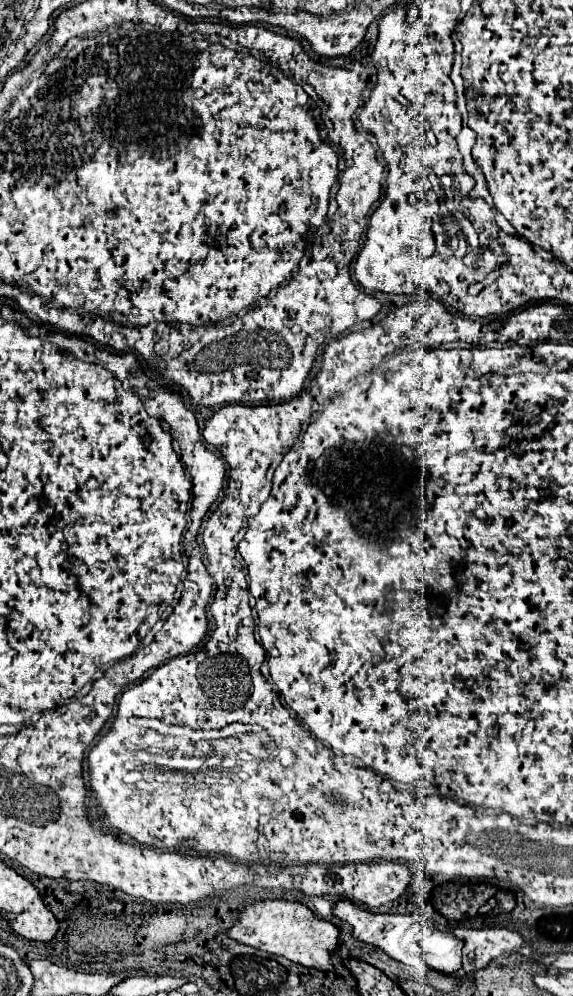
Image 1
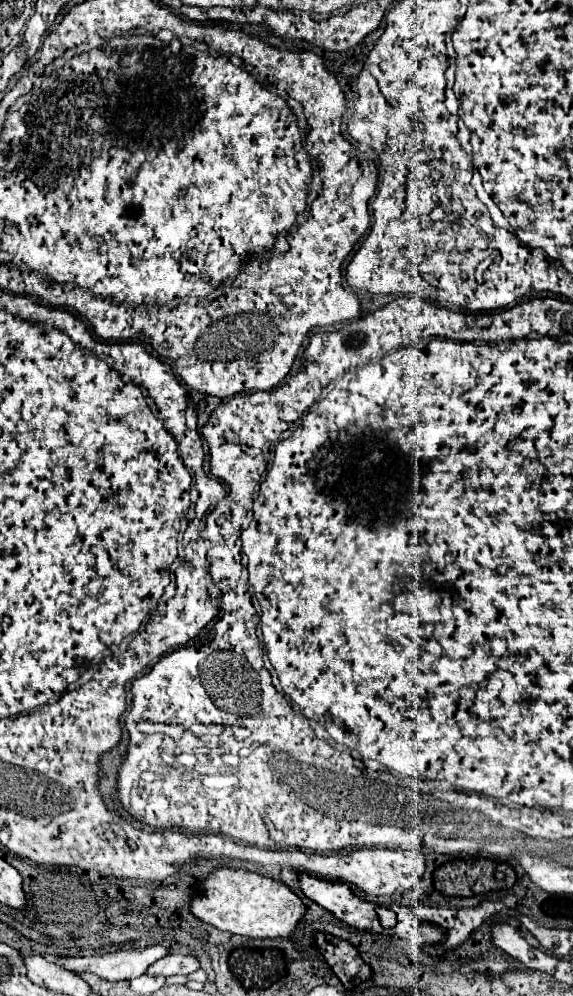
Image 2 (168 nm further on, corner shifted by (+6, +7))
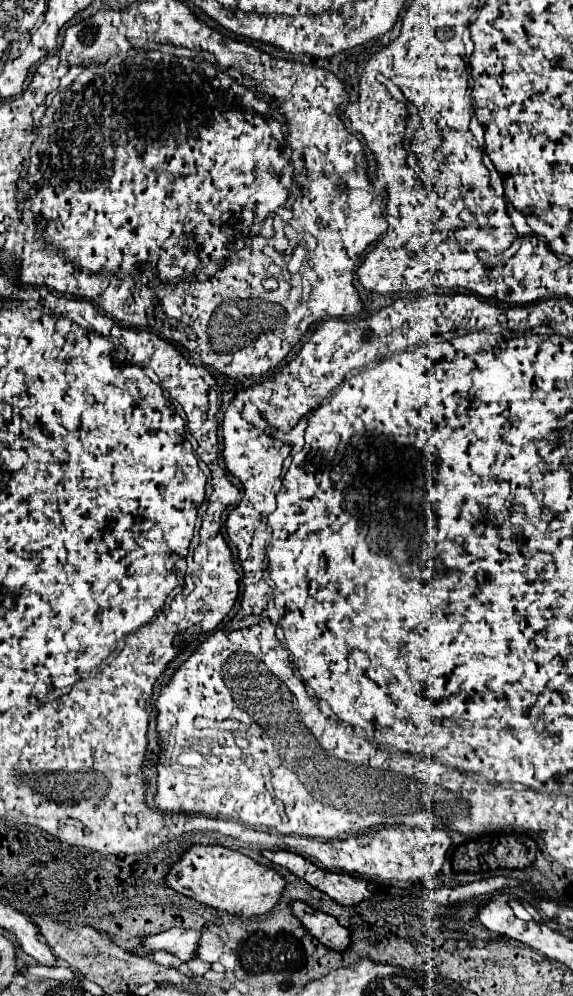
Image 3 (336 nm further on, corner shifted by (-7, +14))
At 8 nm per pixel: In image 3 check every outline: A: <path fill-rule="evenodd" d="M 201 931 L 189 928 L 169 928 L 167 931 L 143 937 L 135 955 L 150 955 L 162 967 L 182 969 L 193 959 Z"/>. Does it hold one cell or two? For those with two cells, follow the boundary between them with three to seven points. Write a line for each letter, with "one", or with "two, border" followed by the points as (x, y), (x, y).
A: two, border (150, 955), (157, 951), (167, 951), (184, 965)

